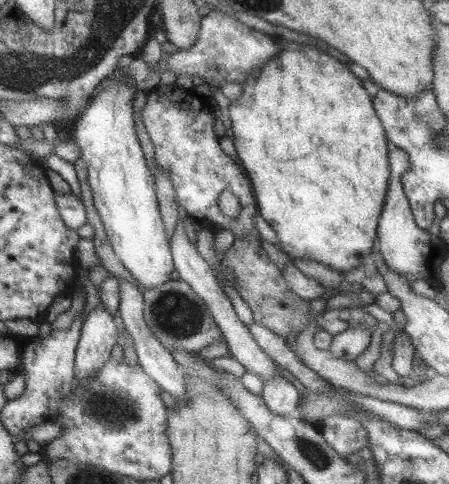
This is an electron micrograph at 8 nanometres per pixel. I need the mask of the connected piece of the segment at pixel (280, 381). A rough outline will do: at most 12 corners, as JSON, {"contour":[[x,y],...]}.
{"contour":[[279,372],[261,395],[280,416],[298,417],[300,394]]}

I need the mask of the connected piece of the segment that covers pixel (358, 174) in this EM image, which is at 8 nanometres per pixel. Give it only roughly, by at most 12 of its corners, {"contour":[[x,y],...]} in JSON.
{"contour":[[302,46],[228,106],[257,209],[338,288],[374,262],[391,168],[369,92]]}

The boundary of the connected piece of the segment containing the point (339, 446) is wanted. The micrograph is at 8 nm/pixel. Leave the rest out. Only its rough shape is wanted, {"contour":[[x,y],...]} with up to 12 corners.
{"contour":[[325,416],[319,428],[343,459],[369,446],[356,418]]}

